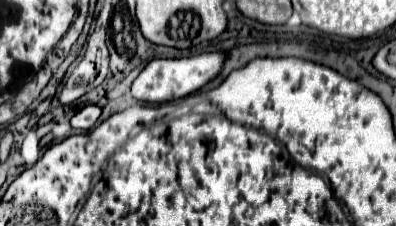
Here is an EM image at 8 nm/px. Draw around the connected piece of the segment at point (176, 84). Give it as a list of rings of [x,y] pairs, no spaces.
[[[223,52],[197,54],[197,56],[189,56],[189,58],[151,60],[141,70],[141,74],[135,78],[135,82],[131,86],[131,96],[141,100],[141,102],[151,102],[151,104],[163,104],[163,102],[171,102],[171,100],[189,96],[195,90],[199,90],[203,84],[213,80],[219,74],[223,62],[225,62],[225,54]]]

